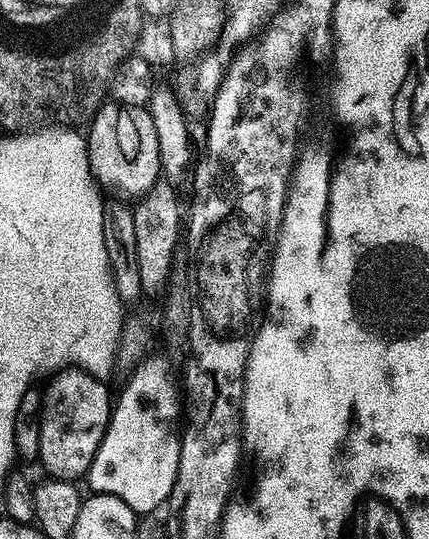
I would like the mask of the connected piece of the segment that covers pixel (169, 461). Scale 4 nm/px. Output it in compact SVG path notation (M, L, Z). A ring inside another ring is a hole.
M147 357L133 368L130 381L123 389L119 399L113 404L110 412L110 424L102 434L102 443L98 446L96 457L88 472L91 492L99 495L120 497L139 516L154 511L165 504L176 485L176 473L180 465L180 391L174 388L170 369L162 359Z

